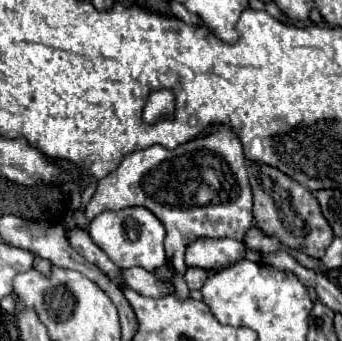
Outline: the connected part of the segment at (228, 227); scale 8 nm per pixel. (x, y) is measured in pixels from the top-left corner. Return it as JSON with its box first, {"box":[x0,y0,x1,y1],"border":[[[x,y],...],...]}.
{"box":[85,126,253,274],"border":[[[213,126],[205,138],[191,140],[187,144],[181,144],[175,150],[167,150],[163,146],[149,146],[145,150],[127,154],[123,162],[117,166],[117,170],[113,170],[111,174],[107,174],[97,182],[97,190],[89,200],[89,204],[85,206],[85,218],[93,220],[99,212],[121,210],[127,206],[145,206],[163,222],[167,230],[165,252],[169,256],[169,262],[181,274],[187,270],[183,256],[185,256],[185,246],[191,240],[197,240],[199,236],[211,236],[211,238],[231,236],[231,238],[243,240],[243,234],[253,224],[253,214],[251,214],[253,196],[247,184],[245,156],[243,156],[243,146],[239,144],[239,138],[231,132],[231,128]]]}

